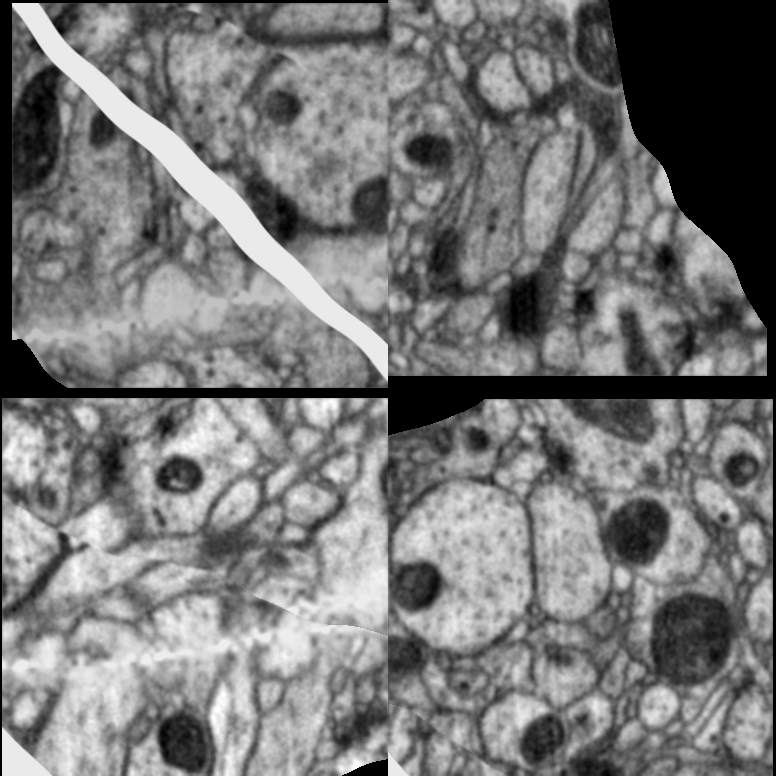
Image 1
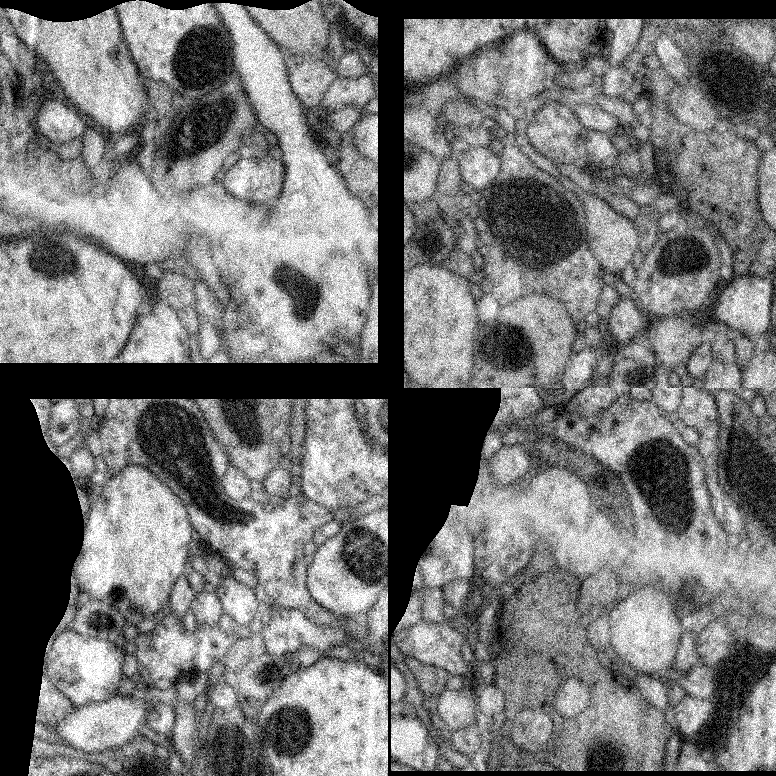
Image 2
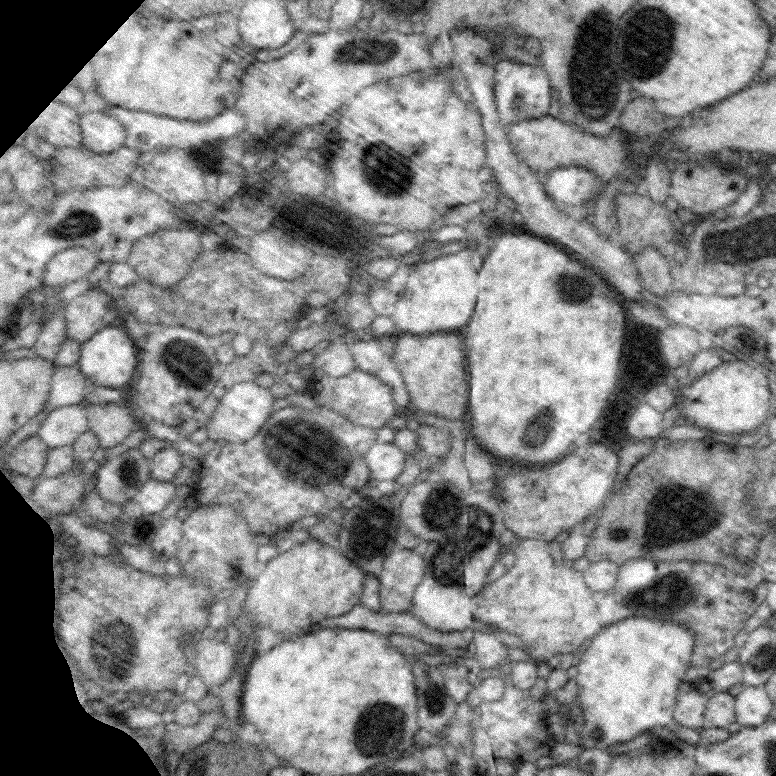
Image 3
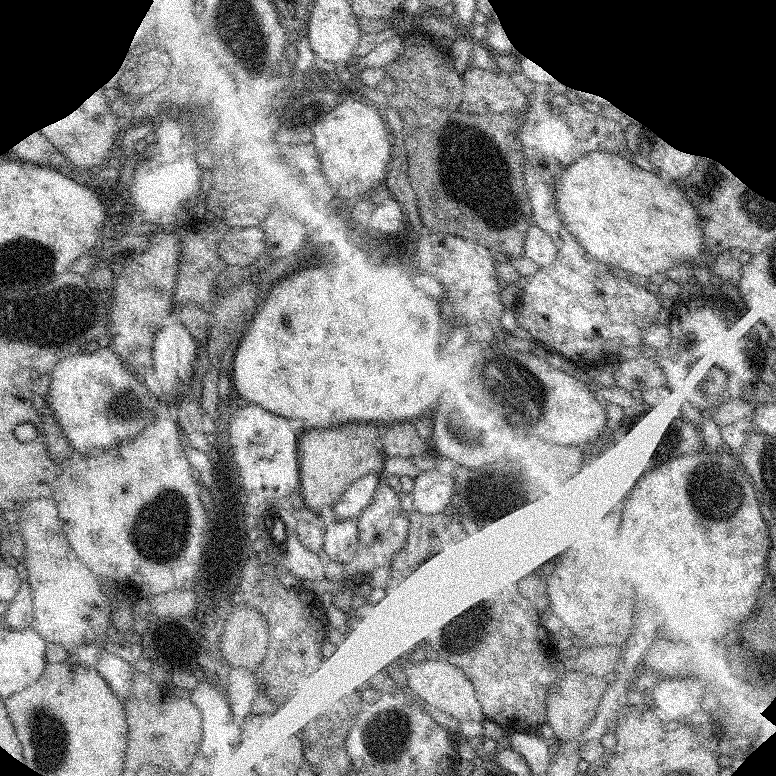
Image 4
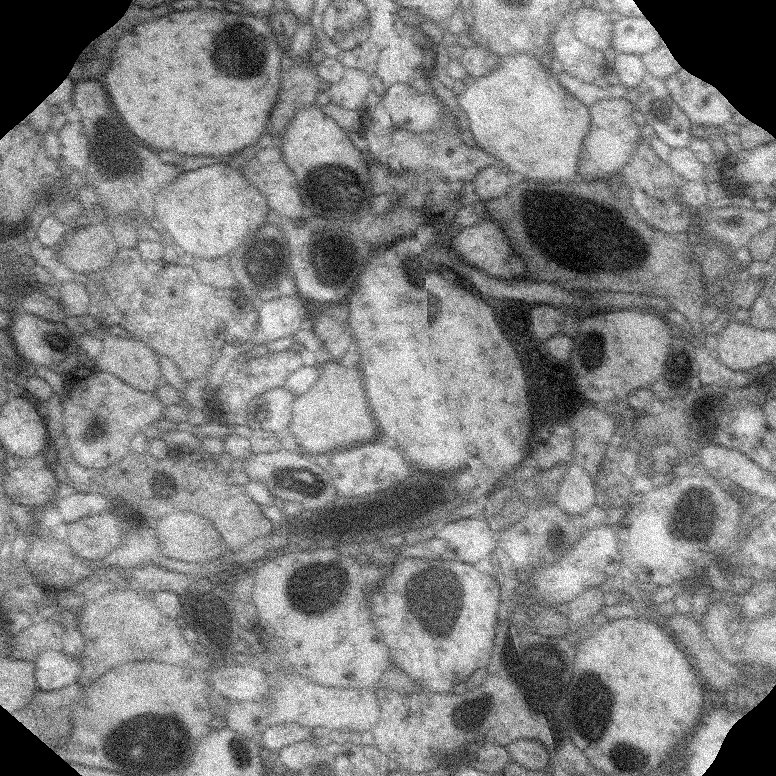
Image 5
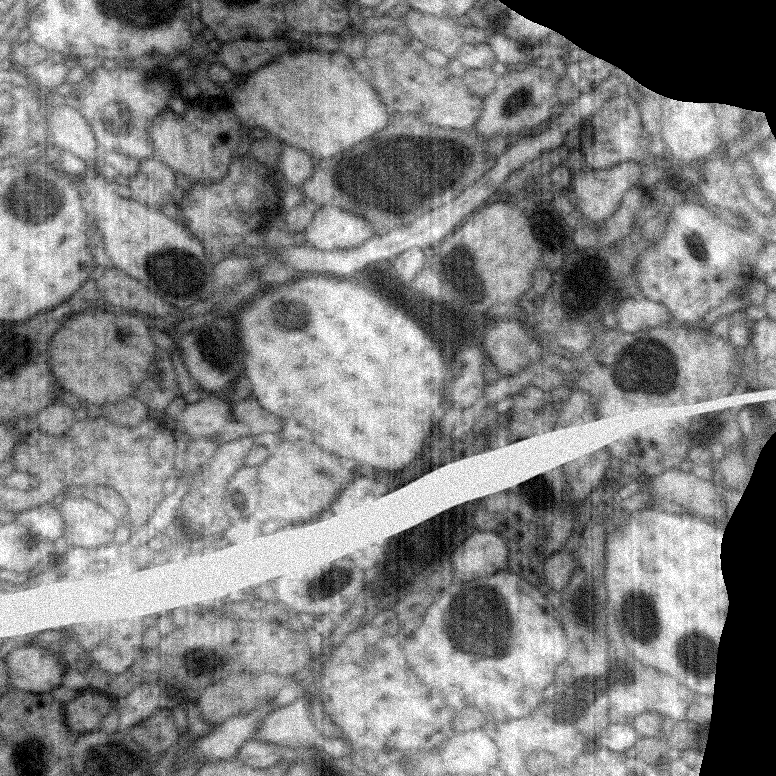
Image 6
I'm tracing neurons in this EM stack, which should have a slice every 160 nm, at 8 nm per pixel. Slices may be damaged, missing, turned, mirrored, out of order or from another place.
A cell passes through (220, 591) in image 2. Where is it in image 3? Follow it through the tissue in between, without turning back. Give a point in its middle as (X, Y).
(490, 652)

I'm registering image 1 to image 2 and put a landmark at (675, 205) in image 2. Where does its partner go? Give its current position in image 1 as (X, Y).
(438, 212)

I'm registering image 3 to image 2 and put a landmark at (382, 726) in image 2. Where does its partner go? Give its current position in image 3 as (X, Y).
(325, 660)

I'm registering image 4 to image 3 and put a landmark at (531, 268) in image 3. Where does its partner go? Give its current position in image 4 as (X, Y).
(260, 361)

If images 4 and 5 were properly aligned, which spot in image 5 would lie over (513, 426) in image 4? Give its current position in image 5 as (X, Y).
(317, 201)

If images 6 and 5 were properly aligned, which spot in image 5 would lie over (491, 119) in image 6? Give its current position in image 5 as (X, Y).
(680, 238)

